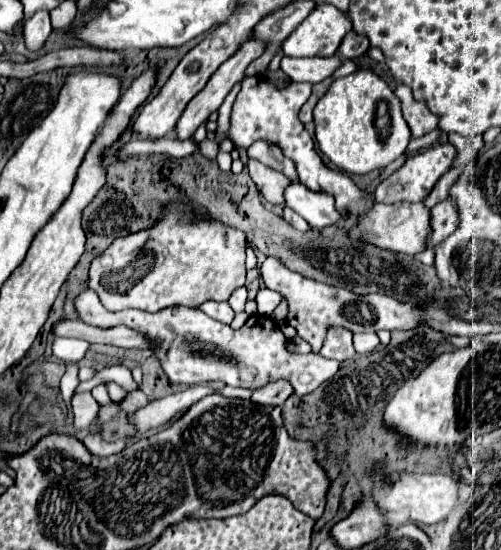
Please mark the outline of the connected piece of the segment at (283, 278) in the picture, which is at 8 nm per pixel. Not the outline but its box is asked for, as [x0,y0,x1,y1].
[260,258,422,352]

